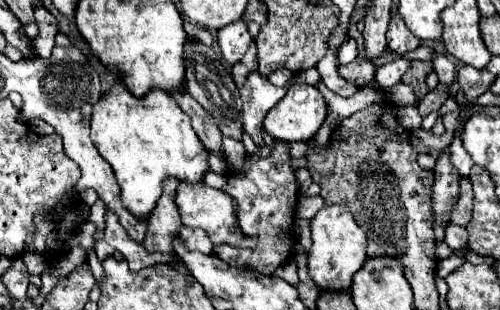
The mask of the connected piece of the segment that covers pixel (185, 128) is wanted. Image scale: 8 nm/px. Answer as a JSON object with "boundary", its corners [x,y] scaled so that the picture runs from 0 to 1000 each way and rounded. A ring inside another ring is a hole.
{"boundary":[[[232,268],[188,339],[180,403],[184,461],[228,545],[248,668],[276,700],[300,700],[332,571],[392,590],[416,552],[416,487],[400,468],[368,358],[324,287],[300,287],[288,313],[268,313],[248,268]]]}

